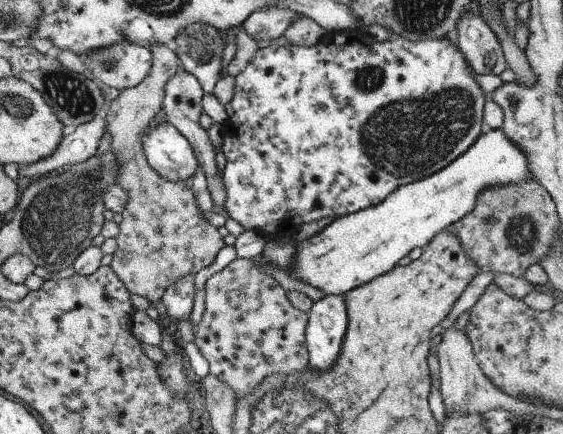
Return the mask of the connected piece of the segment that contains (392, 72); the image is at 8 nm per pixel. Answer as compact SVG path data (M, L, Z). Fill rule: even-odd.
M361 28L339 32L330 36L326 36L322 41L315 46L285 46L285 45L269 45L265 49L258 49L253 60L245 67L245 70L235 79L235 90L233 99L231 99L231 107L233 108L233 117L229 118L222 131L223 146L221 151L225 156L225 170L222 173L223 186L226 192L226 201L224 202L224 211L227 217L234 219L237 223L241 224L244 230L256 231L267 240L280 241L283 238L289 238L291 233L295 233L299 229L299 225L308 224L312 221L318 221L324 218L339 218L347 216L360 210L378 205L383 202L389 195L392 195L399 187L403 185L424 179L425 177L434 175L436 172L443 170L449 163L452 163L457 157L464 155L469 147L480 137L483 133L483 113L484 104L486 103L487 95L483 89L478 85L474 72L470 64L466 61L465 55L458 49L458 46L453 44L447 37L442 39L427 39L426 41L413 42L403 37L394 37L387 42L377 42L371 39L369 35Z

